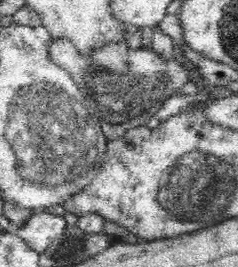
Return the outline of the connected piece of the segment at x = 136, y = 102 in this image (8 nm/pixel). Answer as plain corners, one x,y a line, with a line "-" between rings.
58,38
49,41
49,54
52,61
78,83
88,105
96,111
106,140
116,139
133,127
155,123
156,112
164,101
197,78
196,70
189,67
179,52
172,55
172,59
164,59
149,45
132,50
126,42
112,42
86,56
78,52
72,40

